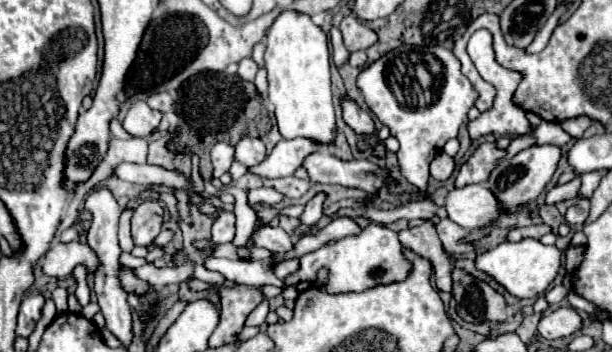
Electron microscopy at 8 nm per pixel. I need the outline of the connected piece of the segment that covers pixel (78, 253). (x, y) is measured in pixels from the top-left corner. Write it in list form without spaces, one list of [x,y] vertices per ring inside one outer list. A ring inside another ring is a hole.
[[[57,242],[47,252],[47,260],[43,264],[43,272],[47,276],[65,278],[65,276],[69,276],[73,272],[73,268],[77,264],[85,264],[89,272],[95,272],[95,268],[97,268],[95,252],[87,244],[79,244],[79,242],[61,244],[61,242]]]

